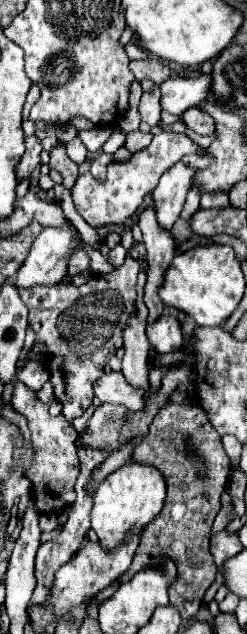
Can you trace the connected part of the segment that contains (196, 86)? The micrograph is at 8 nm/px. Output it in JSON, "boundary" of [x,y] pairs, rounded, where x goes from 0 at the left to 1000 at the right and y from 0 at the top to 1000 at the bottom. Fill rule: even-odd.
{"boundary":[[[814,117],[789,123],[692,123],[652,132],[652,170],[684,180],[733,183],[749,174],[798,167],[846,142],[854,120]]]}

